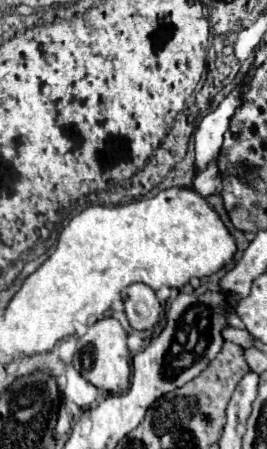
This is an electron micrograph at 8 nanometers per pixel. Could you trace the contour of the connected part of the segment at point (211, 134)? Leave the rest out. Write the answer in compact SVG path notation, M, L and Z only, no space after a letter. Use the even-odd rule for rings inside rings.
M236 86L222 102L220 106L202 118L202 122L196 128L194 140L196 140L196 172L202 172L220 152L222 136L228 130L230 116L234 114L236 106L240 104L238 96L242 94L244 86Z

